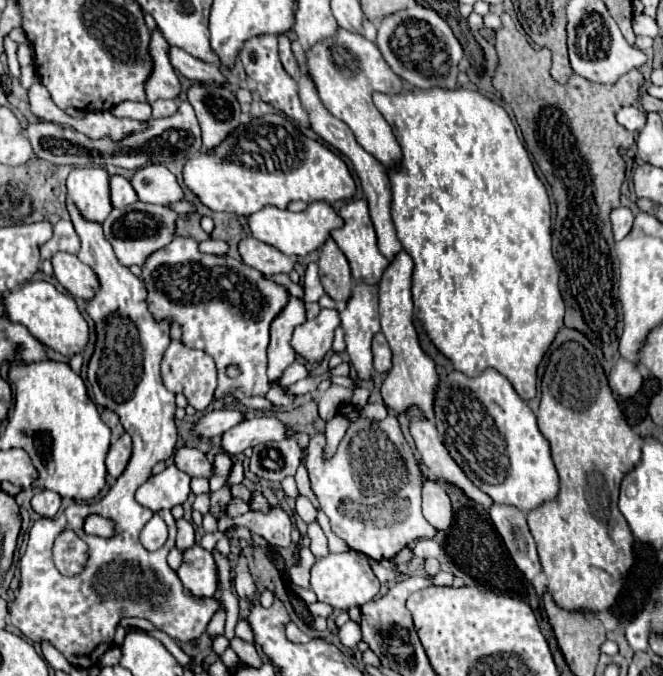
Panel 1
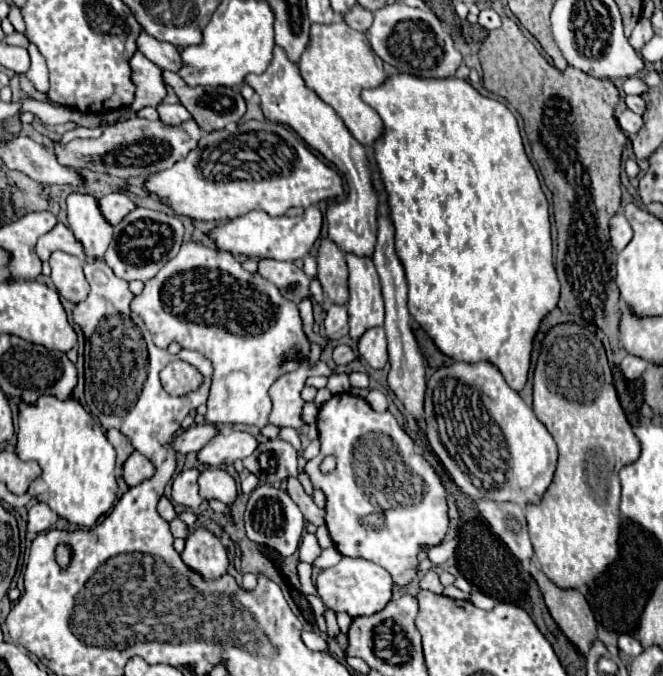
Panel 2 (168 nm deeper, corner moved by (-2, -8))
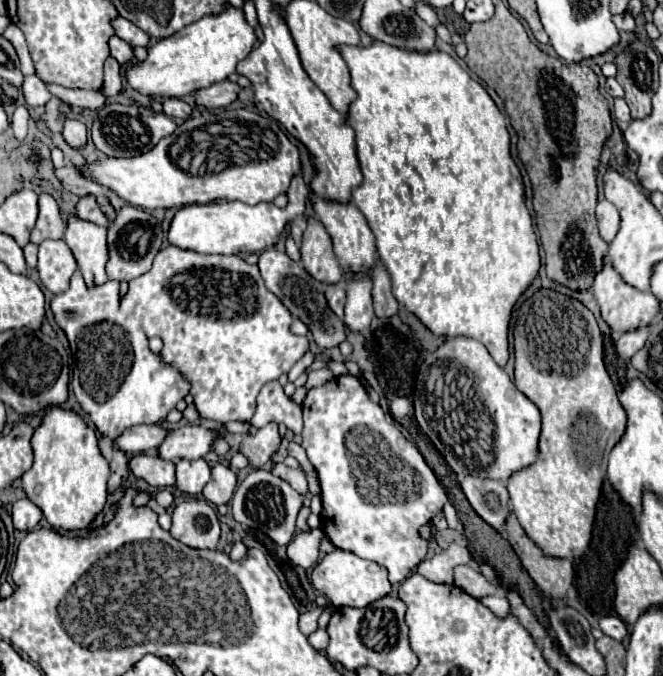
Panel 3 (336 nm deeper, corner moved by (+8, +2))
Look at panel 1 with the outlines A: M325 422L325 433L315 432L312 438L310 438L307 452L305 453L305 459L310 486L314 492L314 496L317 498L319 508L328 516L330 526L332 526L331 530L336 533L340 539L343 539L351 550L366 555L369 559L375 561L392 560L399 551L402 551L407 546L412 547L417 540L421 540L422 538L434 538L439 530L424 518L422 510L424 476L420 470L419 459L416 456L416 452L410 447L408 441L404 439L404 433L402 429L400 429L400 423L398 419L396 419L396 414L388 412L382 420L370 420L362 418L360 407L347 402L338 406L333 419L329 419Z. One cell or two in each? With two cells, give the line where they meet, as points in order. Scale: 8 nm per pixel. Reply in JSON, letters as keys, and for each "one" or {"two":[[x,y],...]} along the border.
{"A":{"two":[[335,416],[342,417],[347,423],[335,452],[328,459],[320,455],[324,433]]}}

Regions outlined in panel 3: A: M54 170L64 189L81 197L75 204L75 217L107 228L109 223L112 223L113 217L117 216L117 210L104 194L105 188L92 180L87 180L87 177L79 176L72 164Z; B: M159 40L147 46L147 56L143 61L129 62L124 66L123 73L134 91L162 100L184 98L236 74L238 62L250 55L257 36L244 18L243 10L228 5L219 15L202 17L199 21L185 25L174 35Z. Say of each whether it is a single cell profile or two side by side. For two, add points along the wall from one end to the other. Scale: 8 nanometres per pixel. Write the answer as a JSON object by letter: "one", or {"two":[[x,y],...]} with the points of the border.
{"A":{"two":[[80,196],[91,195],[109,222]]},"B":"one"}

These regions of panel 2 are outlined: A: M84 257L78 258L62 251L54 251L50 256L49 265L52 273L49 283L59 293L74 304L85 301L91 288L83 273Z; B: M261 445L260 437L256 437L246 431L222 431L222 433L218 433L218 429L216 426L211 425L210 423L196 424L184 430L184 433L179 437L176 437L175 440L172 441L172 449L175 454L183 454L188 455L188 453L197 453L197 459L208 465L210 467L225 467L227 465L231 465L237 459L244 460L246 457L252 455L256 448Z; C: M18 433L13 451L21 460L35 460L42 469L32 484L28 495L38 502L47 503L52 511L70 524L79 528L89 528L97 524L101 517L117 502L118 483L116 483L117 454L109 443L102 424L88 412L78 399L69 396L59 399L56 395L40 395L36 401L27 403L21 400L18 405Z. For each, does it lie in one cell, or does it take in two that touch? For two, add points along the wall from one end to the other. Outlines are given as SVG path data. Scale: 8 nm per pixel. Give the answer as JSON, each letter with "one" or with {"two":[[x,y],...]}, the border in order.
{"A":"one","B":{"two":[[217,432],[210,441],[196,452]]},"C":"one"}

